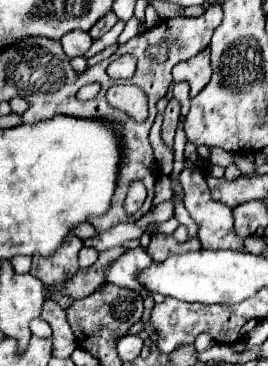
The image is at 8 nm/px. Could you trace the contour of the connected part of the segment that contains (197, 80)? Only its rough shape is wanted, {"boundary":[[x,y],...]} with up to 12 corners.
{"boundary":[[202,50],[172,68],[196,96],[212,78],[210,52]]}

